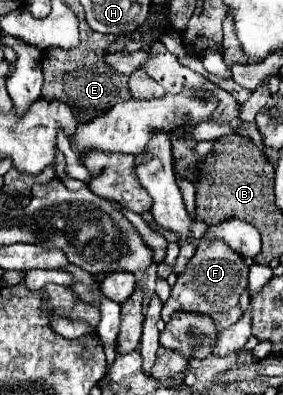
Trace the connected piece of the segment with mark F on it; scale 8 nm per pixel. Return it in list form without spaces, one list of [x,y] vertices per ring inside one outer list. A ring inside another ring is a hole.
[[[201,240],[193,258],[187,264],[187,270],[177,278],[169,300],[163,306],[161,318],[167,322],[173,312],[195,312],[213,316],[215,312],[225,312],[239,304],[239,296],[247,290],[249,266],[243,262],[241,254],[233,252],[221,240]]]

